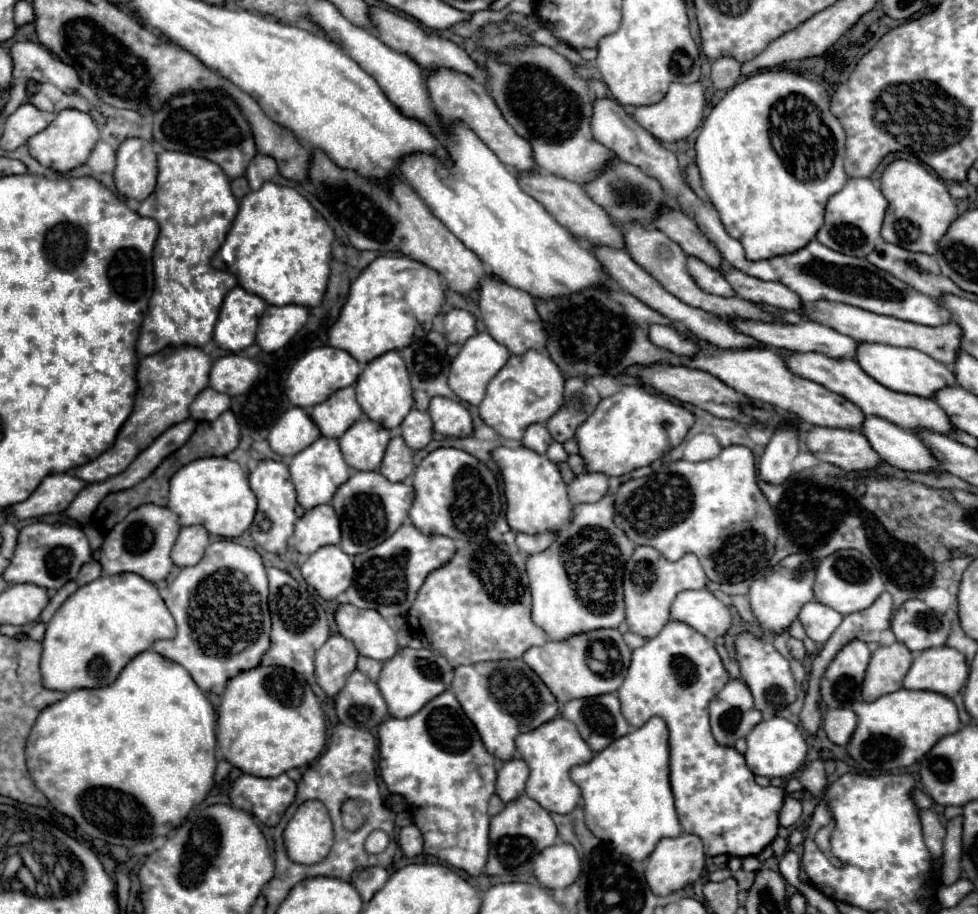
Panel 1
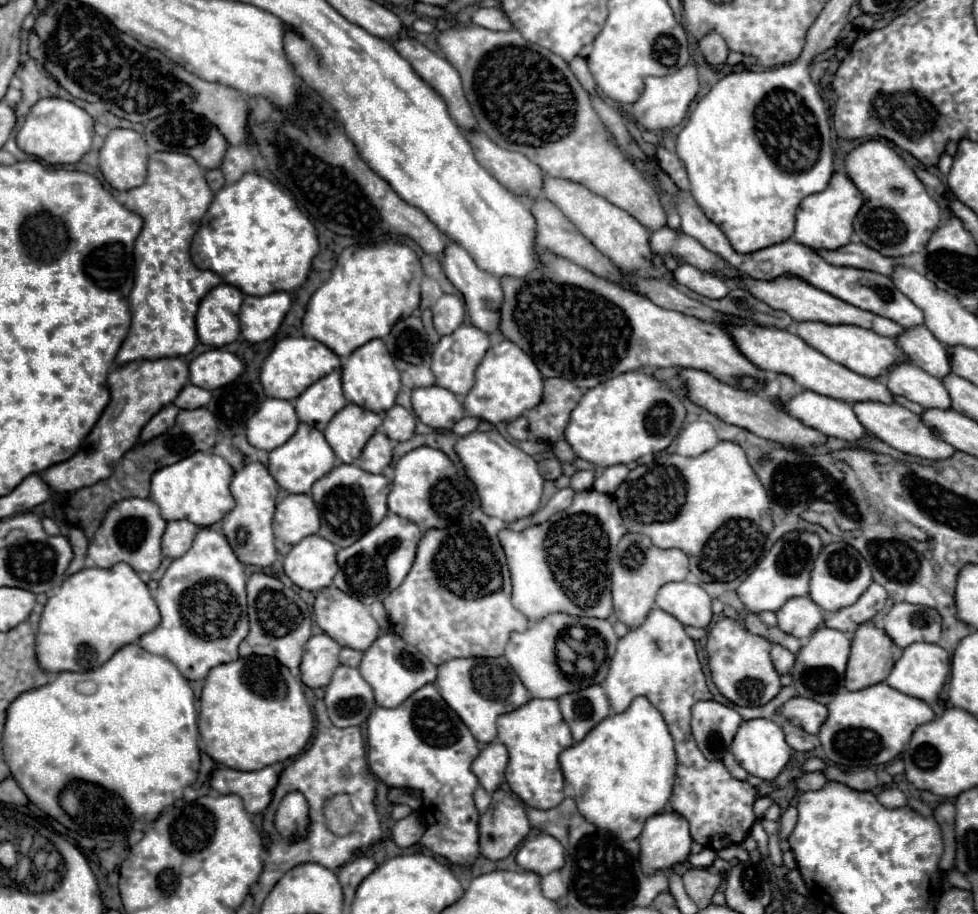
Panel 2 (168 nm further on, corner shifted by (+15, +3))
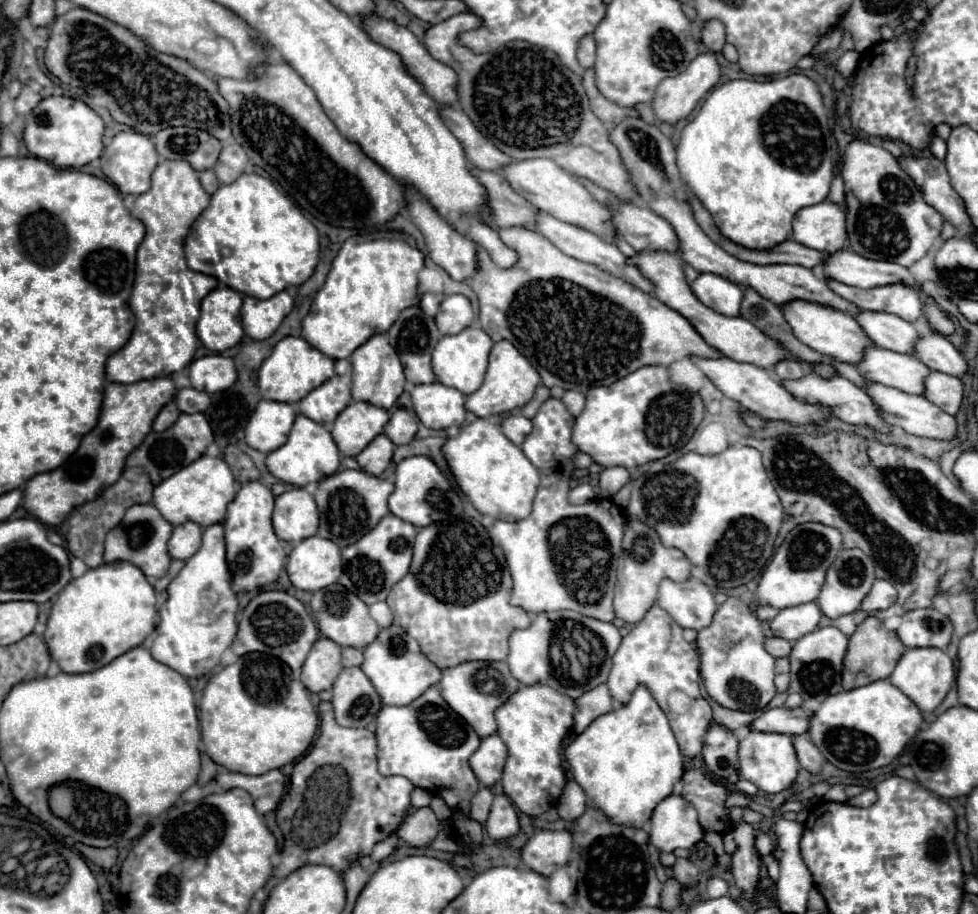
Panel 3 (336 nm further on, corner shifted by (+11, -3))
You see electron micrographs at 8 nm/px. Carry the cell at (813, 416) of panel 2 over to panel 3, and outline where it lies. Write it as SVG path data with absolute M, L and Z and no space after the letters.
M689 356L689 360L703 370L703 374L731 400L737 400L743 408L759 414L761 418L767 420L785 420L789 424L807 424L807 422L817 422L825 416L829 416L827 410L821 410L821 406L801 406L801 402L793 402L785 390L781 390L781 384L769 374L771 370L747 364L747 362L735 362L727 356L721 358L699 358L699 356Z

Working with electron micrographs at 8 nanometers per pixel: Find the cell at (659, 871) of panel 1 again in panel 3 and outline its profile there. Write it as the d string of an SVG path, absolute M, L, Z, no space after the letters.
M669 794L653 810L649 840L657 850L673 852L675 848L691 848L703 838L697 810L679 794Z

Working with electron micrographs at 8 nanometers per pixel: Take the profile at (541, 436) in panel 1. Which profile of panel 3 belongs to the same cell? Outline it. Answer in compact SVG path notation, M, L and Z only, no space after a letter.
M509 414L503 418L501 422L501 428L503 428L503 434L517 446L521 446L521 442L527 438L529 430L533 430L531 426L531 420L521 416L521 414Z

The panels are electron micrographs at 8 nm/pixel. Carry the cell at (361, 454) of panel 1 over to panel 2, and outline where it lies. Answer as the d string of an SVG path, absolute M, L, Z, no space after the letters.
M347 404L325 428L325 438L335 456L345 464L351 464L361 456L369 436L381 426L381 416L355 404Z

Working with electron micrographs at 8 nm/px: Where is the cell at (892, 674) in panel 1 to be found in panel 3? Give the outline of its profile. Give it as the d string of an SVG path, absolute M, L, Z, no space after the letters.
M867 616L857 626L857 630L849 636L849 646L847 646L847 652L845 652L845 658L843 658L843 670L841 670L843 688L853 690L853 688L871 684L875 680L889 678L903 652L905 652L905 646L899 640L899 636L893 630L887 630L885 624L879 618Z

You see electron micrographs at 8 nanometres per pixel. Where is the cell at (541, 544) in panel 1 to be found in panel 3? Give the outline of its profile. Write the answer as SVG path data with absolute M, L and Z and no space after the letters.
M579 484L569 492L569 502L571 504L585 504L595 498L595 490L591 484Z

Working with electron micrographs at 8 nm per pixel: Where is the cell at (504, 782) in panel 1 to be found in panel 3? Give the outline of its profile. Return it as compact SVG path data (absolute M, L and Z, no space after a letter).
M497 734L483 738L477 752L469 758L473 774L483 786L493 786L501 778L501 766L505 764L505 744Z

